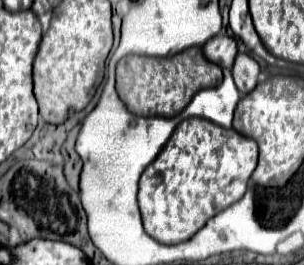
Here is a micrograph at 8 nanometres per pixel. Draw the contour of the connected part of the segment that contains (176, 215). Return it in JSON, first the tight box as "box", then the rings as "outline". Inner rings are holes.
{"box":[139,118,257,244],"outline":[[[187,118],[181,120],[161,150],[161,154],[147,166],[139,180],[139,210],[143,218],[145,232],[163,244],[179,244],[189,240],[197,230],[205,226],[209,218],[237,202],[245,190],[247,182],[257,166],[257,142],[249,136],[239,134],[233,128],[221,128],[203,118]]]}

